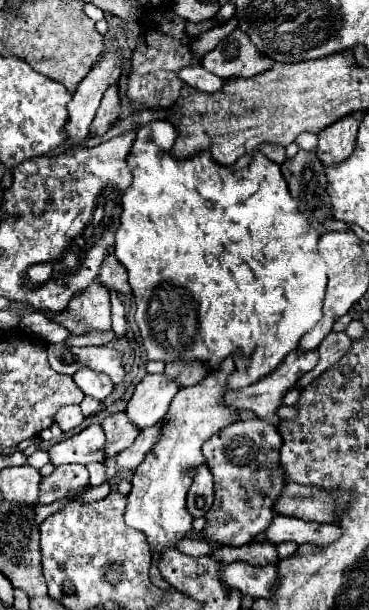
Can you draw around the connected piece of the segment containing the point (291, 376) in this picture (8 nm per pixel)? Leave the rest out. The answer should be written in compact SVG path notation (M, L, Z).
M311 350L311 352L301 354L301 356L295 354L295 352L291 352L291 354L285 358L285 362L279 364L279 368L277 368L275 372L267 374L265 378L257 380L255 384L251 384L251 386L247 386L247 388L229 390L229 392L225 394L225 402L227 402L229 406L241 408L241 410L253 410L253 412L257 414L257 418L261 418L261 420L265 420L265 422L269 422L269 424L273 424L273 426L279 426L279 424L281 424L281 418L277 416L277 408L283 404L283 396L297 384L297 380L299 380L305 372L309 372L309 370L315 368L317 360L319 360L319 352L317 352L317 350Z

